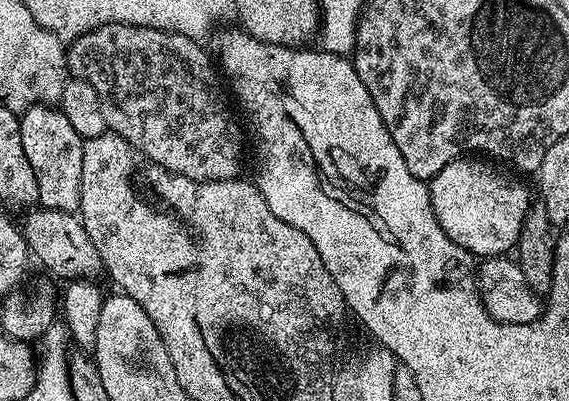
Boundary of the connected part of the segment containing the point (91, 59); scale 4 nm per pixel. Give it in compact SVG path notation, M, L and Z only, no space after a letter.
M100 25L69 42L66 68L73 76L92 83L96 95L100 95L107 130L128 139L149 161L193 181L232 181L242 169L242 129L226 106L227 94L219 70L202 47L191 37L172 31L139 25Z

